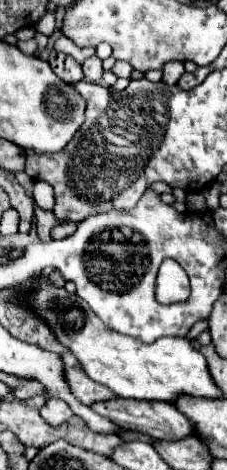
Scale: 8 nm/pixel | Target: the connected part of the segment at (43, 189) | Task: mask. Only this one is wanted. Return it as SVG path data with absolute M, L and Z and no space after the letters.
M45 181L35 183L35 193L33 193L33 197L35 197L35 203L37 203L41 209L51 211L51 207L53 207L53 203L55 203L55 195L53 195L53 187L51 187L49 183L45 183Z

